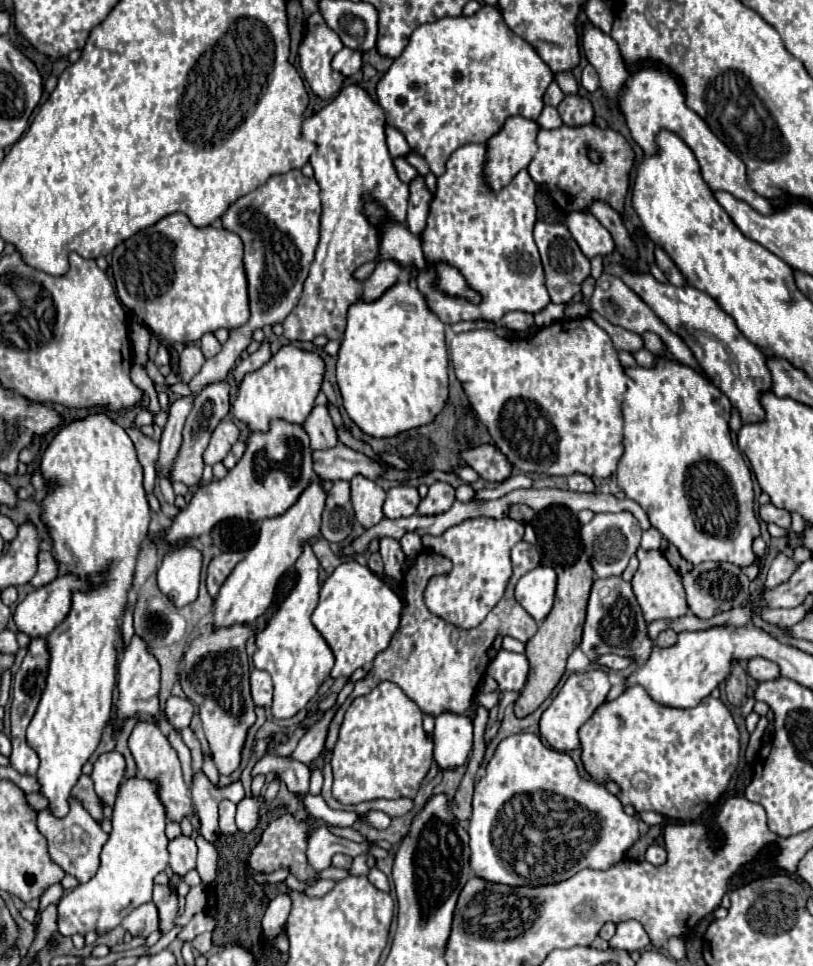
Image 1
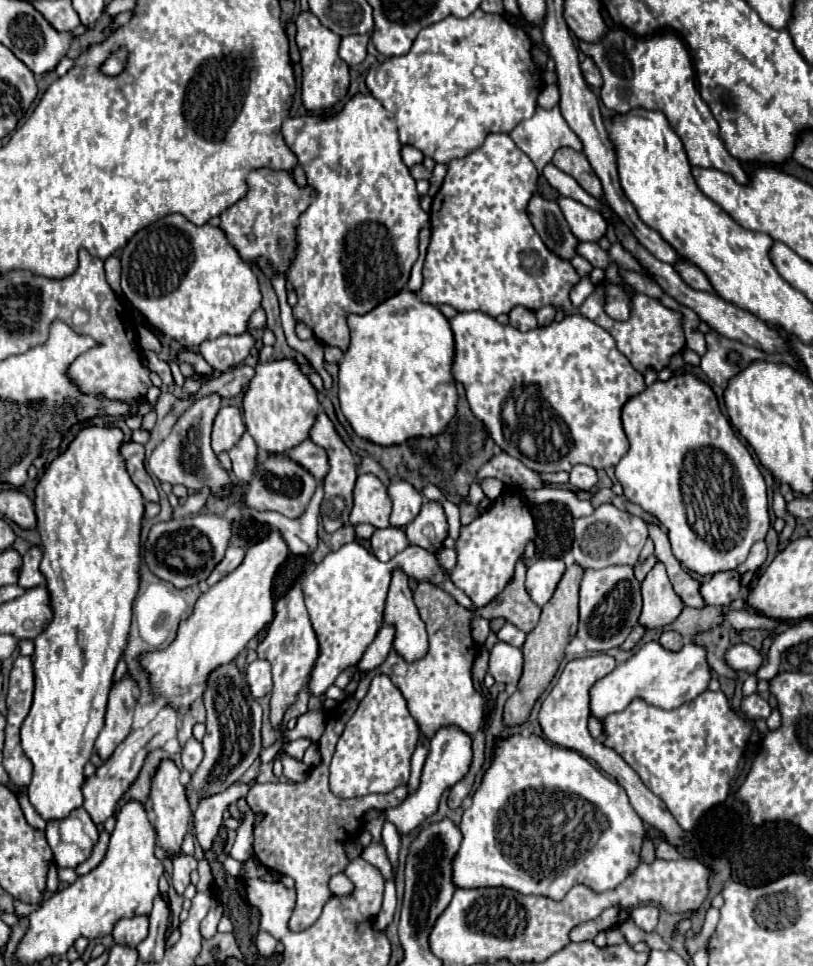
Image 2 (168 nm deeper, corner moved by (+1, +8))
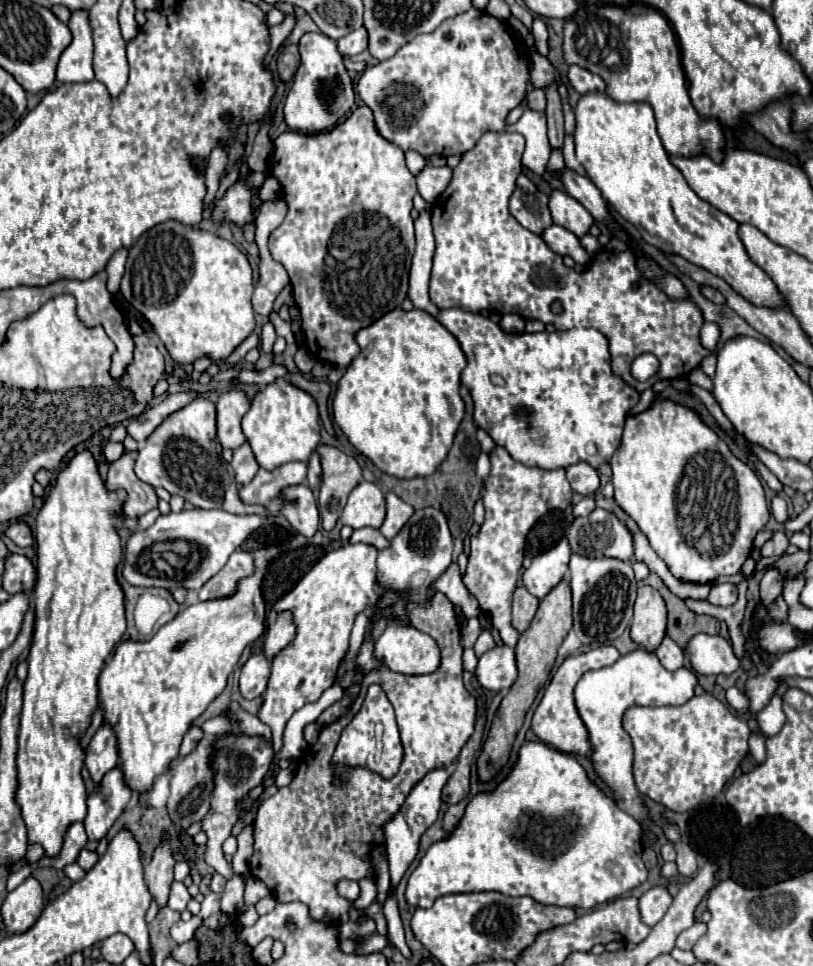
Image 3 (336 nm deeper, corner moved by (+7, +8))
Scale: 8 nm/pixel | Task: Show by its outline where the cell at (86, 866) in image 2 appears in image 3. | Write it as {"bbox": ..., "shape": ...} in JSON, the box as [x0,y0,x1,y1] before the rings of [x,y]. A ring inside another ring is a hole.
{"bbox":[78,849,98,871],"shape":[[[82,849],[80,851],[80,857],[78,857],[78,865],[84,869],[84,871],[90,871],[98,861],[98,853],[96,851],[88,851],[88,849]]]}

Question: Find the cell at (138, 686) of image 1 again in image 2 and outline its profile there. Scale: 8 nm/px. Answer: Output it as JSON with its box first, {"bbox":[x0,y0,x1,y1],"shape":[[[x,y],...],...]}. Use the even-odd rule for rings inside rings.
{"bbox":[96,677,134,761],"shape":[[[124,677],[110,691],[106,723],[96,739],[96,753],[102,761],[106,761],[114,753],[114,749],[128,737],[132,729],[132,713],[134,713],[132,689],[134,681],[130,677]]]}

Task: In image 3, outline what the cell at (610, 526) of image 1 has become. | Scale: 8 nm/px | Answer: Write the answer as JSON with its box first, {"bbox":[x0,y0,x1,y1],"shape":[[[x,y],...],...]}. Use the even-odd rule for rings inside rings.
{"bbox":[568,507,634,561],"shape":[[[596,507],[586,517],[576,517],[568,527],[568,543],[572,553],[590,559],[614,557],[630,561],[634,557],[634,541],[630,531],[616,515]]]}

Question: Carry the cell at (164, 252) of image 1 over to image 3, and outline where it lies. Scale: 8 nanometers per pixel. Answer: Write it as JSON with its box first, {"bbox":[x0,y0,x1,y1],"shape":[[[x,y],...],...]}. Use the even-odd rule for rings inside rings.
{"bbox":[120,221,254,363],"shape":[[[166,221],[146,231],[130,249],[126,271],[120,283],[124,299],[138,309],[154,327],[176,363],[194,363],[198,357],[208,355],[212,359],[228,357],[254,329],[252,309],[252,269],[244,253],[230,241],[196,227],[188,227],[180,221]]]}

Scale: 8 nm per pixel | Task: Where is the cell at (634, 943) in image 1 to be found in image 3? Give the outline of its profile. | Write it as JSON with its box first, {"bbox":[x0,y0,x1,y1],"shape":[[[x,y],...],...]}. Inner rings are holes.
{"bbox":[638,887,672,925],"shape":[[[652,887],[650,891],[646,891],[642,897],[640,897],[640,903],[638,903],[638,909],[640,909],[640,915],[642,915],[642,923],[646,925],[656,925],[664,913],[668,911],[672,903],[672,895],[668,893],[666,887]]]}

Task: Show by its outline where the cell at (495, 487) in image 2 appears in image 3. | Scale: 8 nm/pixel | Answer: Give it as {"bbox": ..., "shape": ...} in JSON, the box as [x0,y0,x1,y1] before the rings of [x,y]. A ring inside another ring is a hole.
{"bbox":[476,453,490,483],"shape":[[[480,453],[478,463],[476,463],[476,477],[480,479],[480,483],[484,483],[490,475],[490,457],[486,453]]]}

